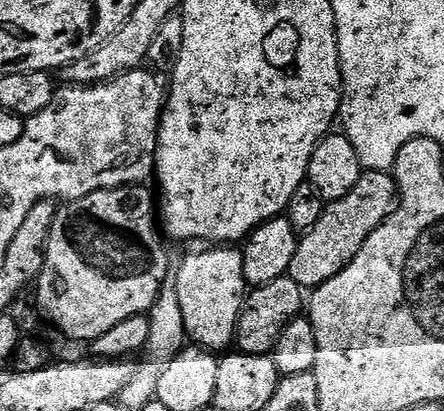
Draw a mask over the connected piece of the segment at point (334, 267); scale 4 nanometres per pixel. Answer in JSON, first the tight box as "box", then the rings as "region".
{"box":[288,172,400,291],"region":[[[361,172],[354,188],[342,195],[342,199],[329,201],[322,211],[322,219],[314,223],[309,233],[297,240],[294,259],[290,262],[288,276],[298,283],[301,289],[311,291],[322,283],[334,279],[362,251],[362,243],[390,219],[400,199],[400,188],[396,186],[396,178],[391,172]]]}

